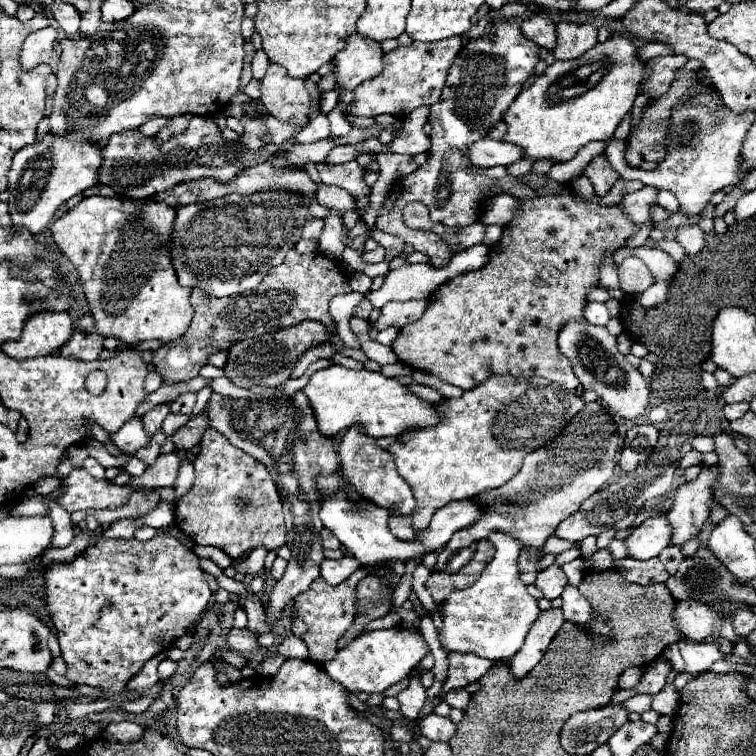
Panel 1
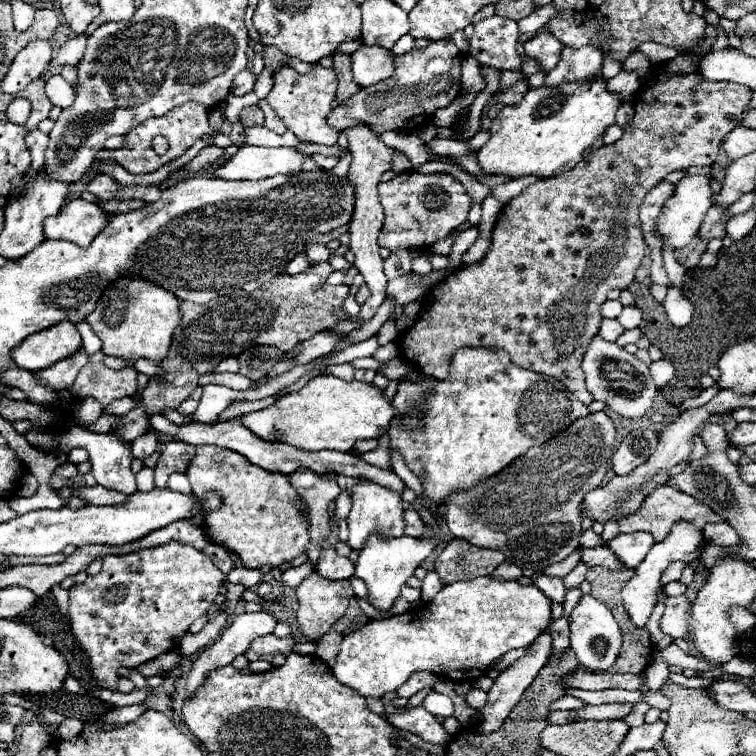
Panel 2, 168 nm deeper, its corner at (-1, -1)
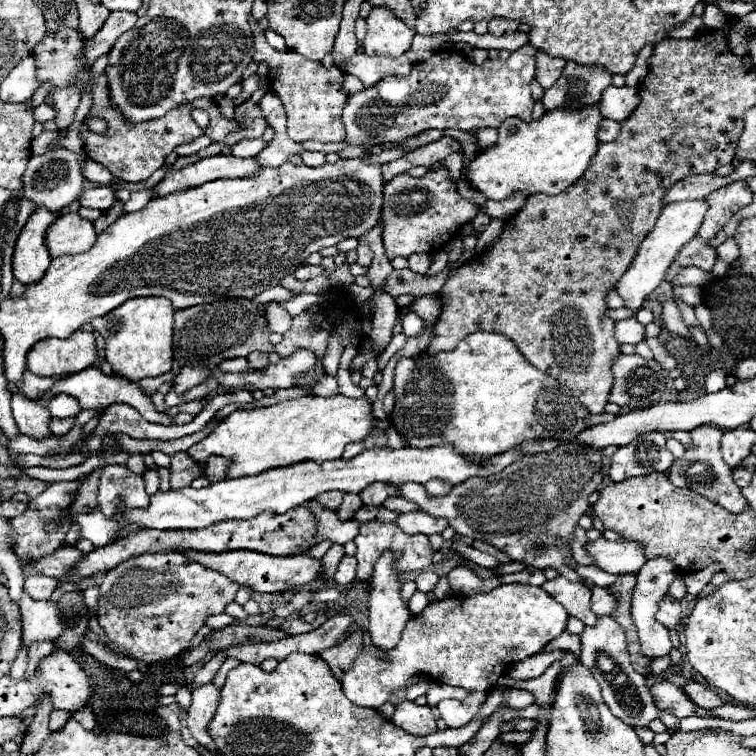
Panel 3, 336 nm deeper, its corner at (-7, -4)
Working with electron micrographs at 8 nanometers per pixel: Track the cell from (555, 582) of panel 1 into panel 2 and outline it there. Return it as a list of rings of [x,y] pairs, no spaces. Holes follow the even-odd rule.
[[[541,574],[541,576],[537,576],[535,586],[537,586],[547,598],[551,598],[551,600],[555,600],[555,602],[559,602],[559,604],[561,604],[563,598],[565,598],[563,580],[557,578],[557,576],[545,576],[545,574]]]

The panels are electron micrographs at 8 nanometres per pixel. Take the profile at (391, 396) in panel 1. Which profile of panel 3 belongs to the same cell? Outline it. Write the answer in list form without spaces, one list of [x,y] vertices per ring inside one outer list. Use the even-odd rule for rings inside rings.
[[[313,395],[279,401],[269,407],[233,411],[203,441],[189,447],[187,455],[199,465],[205,465],[211,455],[227,457],[231,461],[231,469],[225,471],[227,479],[237,479],[245,475],[259,475],[275,467],[289,467],[301,461],[323,463],[339,459],[347,443],[363,441],[373,427],[375,417],[371,415],[371,403],[367,397],[351,399],[337,395],[323,399]]]

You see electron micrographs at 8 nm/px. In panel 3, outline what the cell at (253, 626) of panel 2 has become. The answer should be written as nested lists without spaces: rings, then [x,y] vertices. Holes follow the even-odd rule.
[[[203,685],[193,689],[193,703],[187,713],[187,727],[191,735],[197,739],[199,745],[203,745],[213,755],[221,755],[213,739],[207,735],[207,725],[211,723],[215,715],[215,707],[219,703],[219,689],[215,685]]]

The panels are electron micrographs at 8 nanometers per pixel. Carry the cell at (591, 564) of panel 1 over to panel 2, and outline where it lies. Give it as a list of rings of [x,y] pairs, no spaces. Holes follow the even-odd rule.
[[[579,562],[579,564],[563,579],[566,589],[569,590],[571,588],[579,587],[585,580],[589,570],[589,566],[583,562]]]

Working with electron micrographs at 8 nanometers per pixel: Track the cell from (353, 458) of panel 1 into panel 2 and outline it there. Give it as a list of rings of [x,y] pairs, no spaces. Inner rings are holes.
[[[357,478],[357,484],[349,490],[351,494],[351,502],[353,508],[349,512],[349,546],[353,550],[359,550],[365,542],[365,538],[371,532],[381,532],[387,536],[403,536],[403,528],[405,528],[405,520],[403,520],[403,506],[401,506],[401,494],[391,492],[391,488],[383,488],[371,480],[363,480]]]

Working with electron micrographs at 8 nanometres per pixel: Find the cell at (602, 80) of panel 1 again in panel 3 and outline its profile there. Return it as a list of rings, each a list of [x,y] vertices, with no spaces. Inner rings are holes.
[[[599,103],[585,107],[583,111],[545,111],[539,121],[531,123],[511,117],[501,123],[497,143],[479,151],[477,157],[463,169],[463,177],[471,183],[471,187],[493,201],[509,199],[513,193],[523,193],[525,197],[535,193],[557,195],[559,191],[571,187],[591,163],[599,147],[597,131],[601,119]]]

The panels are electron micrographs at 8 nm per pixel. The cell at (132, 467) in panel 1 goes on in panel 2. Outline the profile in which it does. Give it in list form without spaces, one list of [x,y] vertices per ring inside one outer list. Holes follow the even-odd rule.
[[[143,466],[139,470],[139,474],[137,474],[137,488],[139,490],[151,490],[151,488],[155,488],[155,484],[153,484],[153,468]]]

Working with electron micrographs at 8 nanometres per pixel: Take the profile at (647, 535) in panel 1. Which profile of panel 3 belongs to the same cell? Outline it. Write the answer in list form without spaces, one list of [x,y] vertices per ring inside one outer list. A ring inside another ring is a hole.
[[[599,537],[595,541],[587,541],[585,551],[595,559],[595,567],[615,575],[637,573],[647,561],[643,549],[627,539],[607,541],[605,537]]]

